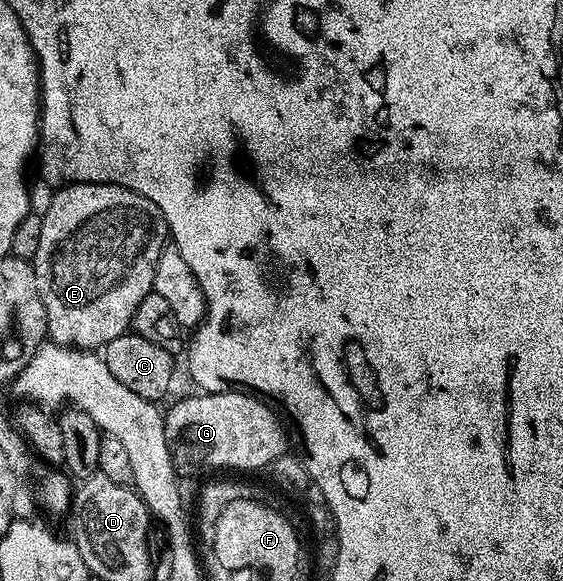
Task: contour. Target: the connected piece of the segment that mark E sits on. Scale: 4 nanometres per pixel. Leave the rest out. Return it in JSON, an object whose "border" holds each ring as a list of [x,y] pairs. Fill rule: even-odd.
{"border":[[[71,182],[55,189],[53,193],[46,210],[41,211],[40,244],[36,244],[36,252],[32,259],[32,265],[36,272],[36,288],[40,292],[40,300],[44,300],[46,333],[49,341],[56,343],[57,346],[73,346],[80,350],[94,352],[99,348],[105,348],[112,340],[116,340],[116,336],[127,333],[131,329],[134,313],[140,306],[140,300],[144,300],[144,296],[148,296],[153,291],[156,260],[160,260],[162,247],[167,245],[168,227],[158,209],[147,198],[123,186],[107,182]]]}

